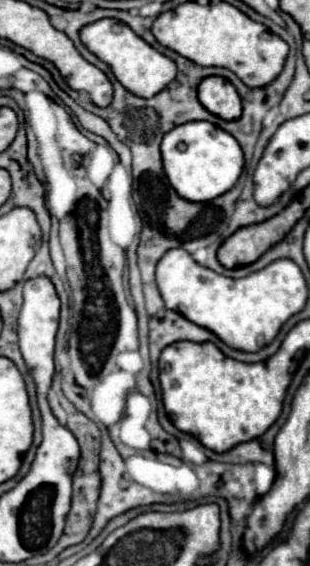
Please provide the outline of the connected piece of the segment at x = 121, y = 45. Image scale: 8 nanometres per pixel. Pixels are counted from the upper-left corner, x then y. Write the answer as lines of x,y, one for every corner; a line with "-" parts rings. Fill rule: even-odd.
100,19
94,21
80,31
82,43
110,69
114,71
116,79
138,97
154,97
160,89
164,89
174,77
176,77
176,63
166,57
164,53
156,51
152,45
148,45
142,37
138,37
126,23
116,19

